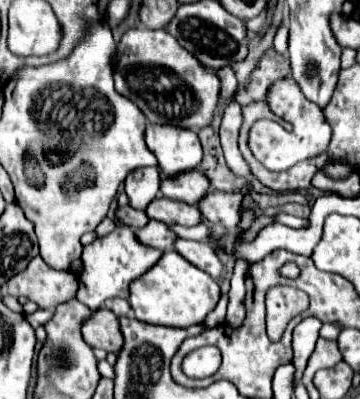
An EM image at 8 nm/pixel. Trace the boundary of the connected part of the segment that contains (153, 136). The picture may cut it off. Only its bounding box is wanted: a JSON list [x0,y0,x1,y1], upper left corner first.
[144,124,202,176]

